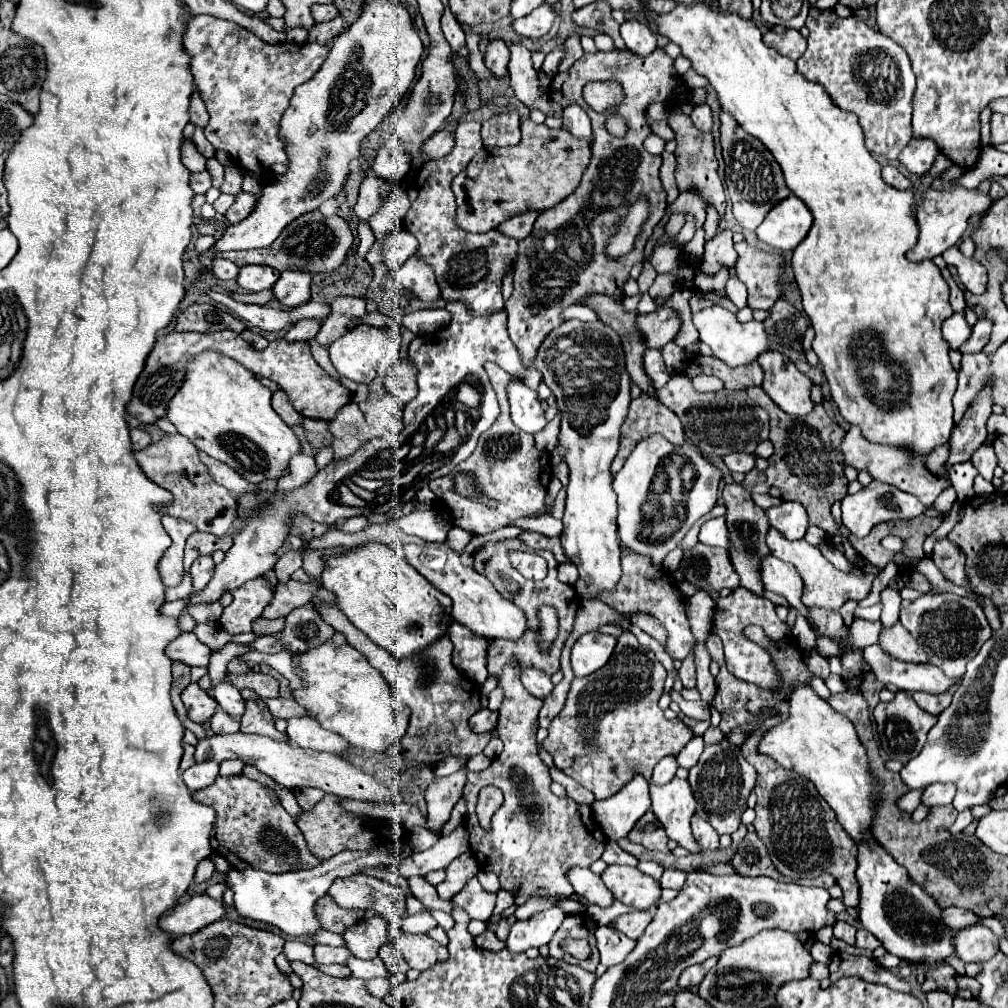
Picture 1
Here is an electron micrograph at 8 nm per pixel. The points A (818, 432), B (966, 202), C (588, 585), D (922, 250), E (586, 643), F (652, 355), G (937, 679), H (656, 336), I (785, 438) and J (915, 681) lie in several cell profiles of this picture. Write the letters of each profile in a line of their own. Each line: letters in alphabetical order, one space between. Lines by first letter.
A I
B D
C
E
F
G J
H

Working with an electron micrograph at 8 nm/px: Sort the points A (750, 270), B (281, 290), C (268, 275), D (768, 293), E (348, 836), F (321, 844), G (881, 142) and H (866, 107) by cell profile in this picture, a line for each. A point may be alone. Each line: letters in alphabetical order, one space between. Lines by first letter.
A D
B
C
E F
G H

